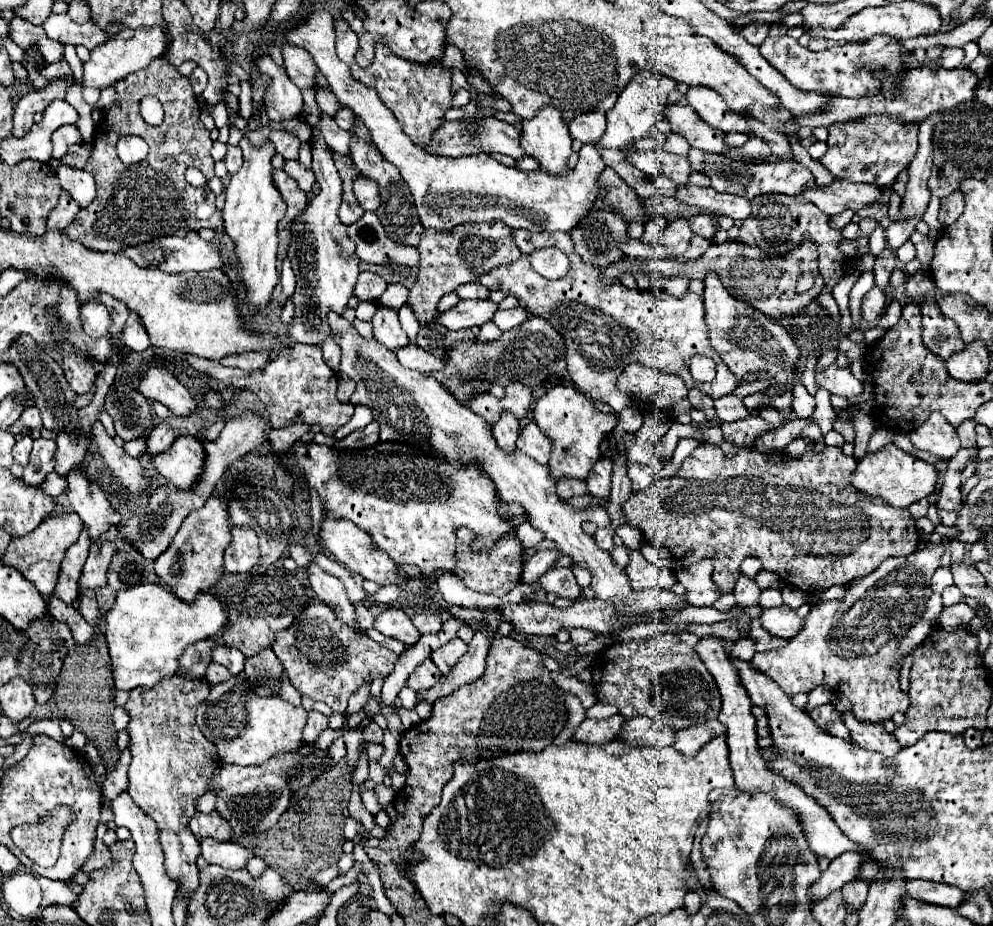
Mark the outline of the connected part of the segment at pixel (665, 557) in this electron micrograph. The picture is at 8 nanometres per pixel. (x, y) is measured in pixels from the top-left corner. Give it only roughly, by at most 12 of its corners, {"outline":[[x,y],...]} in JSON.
{"outline":[[642,545],[644,557],[656,565],[672,567],[676,561],[664,547]]}

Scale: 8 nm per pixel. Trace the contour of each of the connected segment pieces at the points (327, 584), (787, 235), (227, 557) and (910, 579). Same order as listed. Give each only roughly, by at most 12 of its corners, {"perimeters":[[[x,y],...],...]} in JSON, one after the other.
{"perimeters":[[[320,565],[306,569],[312,591],[342,623],[356,627],[354,605],[340,579]],[[754,197],[738,239],[788,253],[810,235],[824,285],[846,275],[842,235],[802,197]],[[234,527],[224,553],[230,573],[250,573],[260,565],[258,535]],[[944,545],[886,559],[756,653],[790,697],[828,685],[862,721],[910,699],[890,665]]]}

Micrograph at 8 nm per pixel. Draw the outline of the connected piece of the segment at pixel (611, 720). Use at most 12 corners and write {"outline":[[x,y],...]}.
{"outline":[[584,719],[572,739],[578,743],[608,743],[626,719]]}

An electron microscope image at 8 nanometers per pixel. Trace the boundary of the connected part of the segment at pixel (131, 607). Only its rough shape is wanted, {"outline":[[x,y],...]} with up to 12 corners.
{"outline":[[160,583],[120,591],[106,615],[114,687],[172,677],[228,615]]}

